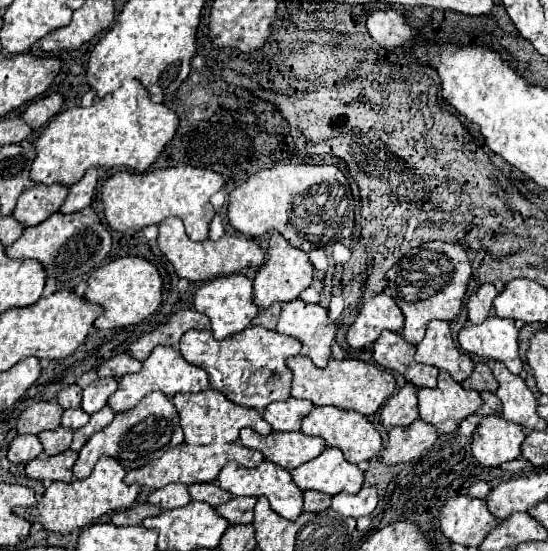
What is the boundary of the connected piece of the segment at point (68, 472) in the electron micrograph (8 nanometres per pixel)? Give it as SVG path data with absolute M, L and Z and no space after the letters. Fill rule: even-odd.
M65 450L57 456L39 456L25 464L25 472L29 478L41 482L55 482L55 480L69 482L73 478L73 464L77 456L79 454L75 450Z

